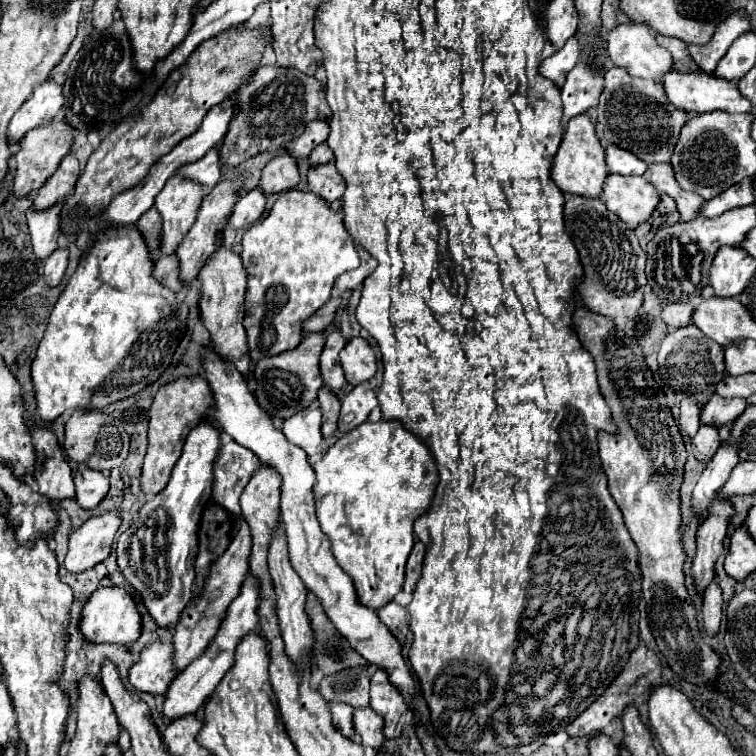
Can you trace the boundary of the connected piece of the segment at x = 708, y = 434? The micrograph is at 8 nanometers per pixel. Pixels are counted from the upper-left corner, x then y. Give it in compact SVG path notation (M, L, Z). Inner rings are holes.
M701 426L693 438L695 456L701 462L709 462L719 446L721 446L721 436L715 426Z

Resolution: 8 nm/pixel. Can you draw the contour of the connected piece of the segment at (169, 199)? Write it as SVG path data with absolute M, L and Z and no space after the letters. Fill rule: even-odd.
M173 176L155 198L155 208L163 216L163 254L173 254L193 226L205 192L195 180Z

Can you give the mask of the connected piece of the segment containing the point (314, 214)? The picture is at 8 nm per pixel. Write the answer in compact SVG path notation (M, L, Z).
M287 190L279 194L267 218L247 228L243 234L243 254L247 272L247 294L245 294L245 330L247 346L253 362L263 356L277 356L285 350L293 350L303 338L303 322L313 316L331 296L331 288L339 274L359 266L355 240L343 224L343 212L333 212L329 202L321 196L301 190Z

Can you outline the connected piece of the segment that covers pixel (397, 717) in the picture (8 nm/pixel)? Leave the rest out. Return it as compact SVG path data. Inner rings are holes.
M377 670L371 676L371 708L385 720L385 728L383 728L385 738L387 740L399 738L401 728L403 728L401 720L409 708L407 708L403 696L395 690L395 686L391 686L391 682L387 680L387 674L383 674L383 670Z

